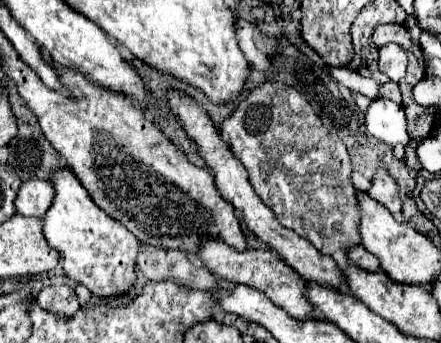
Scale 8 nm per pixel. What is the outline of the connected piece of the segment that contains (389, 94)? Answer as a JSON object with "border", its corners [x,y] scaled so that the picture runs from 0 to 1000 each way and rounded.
{"border":[[[889,236],[871,242],[871,248],[862,254],[862,265],[857,265],[857,283],[862,283],[862,289],[871,289],[871,283],[875,283],[875,289],[884,289],[884,294],[902,300],[902,306],[912,300],[912,277],[907,277],[905,251]]]}

